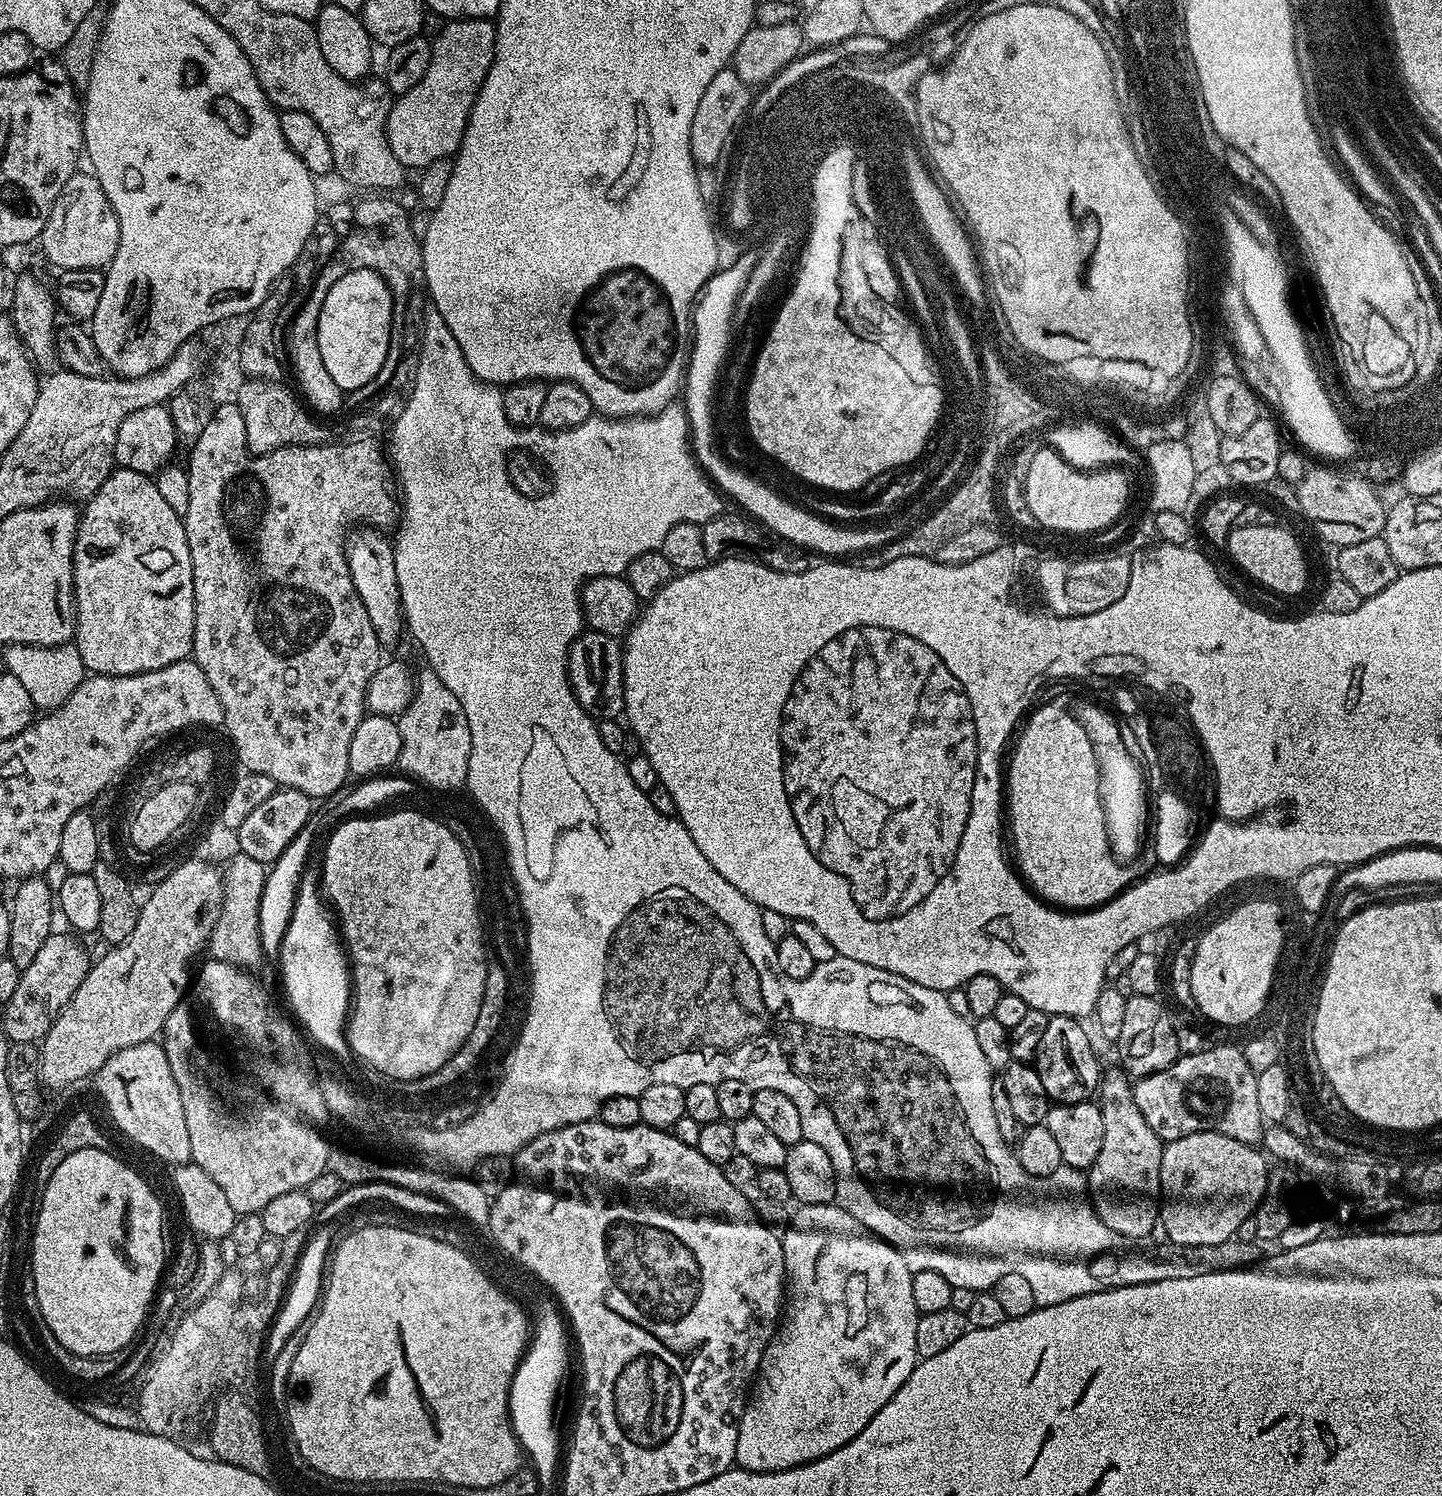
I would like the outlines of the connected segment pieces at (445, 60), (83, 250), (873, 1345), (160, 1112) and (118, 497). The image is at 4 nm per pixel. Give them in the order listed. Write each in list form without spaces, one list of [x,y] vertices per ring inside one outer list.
[[[452,18],[445,23],[443,30],[432,40],[432,57],[426,75],[414,90],[404,96],[395,97],[396,105],[386,112],[388,141],[390,150],[394,150],[394,158],[408,170],[419,170],[430,166],[430,162],[447,160],[455,157],[472,107],[476,104],[476,95],[480,92],[482,82],[490,70],[492,60],[496,56],[496,26],[488,18]]]
[[[95,175],[71,176],[62,186],[62,194],[54,202],[54,210],[40,236],[39,247],[44,247],[44,256],[60,270],[79,268],[107,269],[120,241],[118,218],[106,198],[106,190],[96,181]]]
[[[839,1203],[806,1204],[797,1209],[796,1217],[792,1220],[792,1229],[786,1234],[783,1233],[782,1236],[786,1277],[786,1315],[779,1325],[778,1339],[764,1349],[764,1359],[761,1360],[758,1369],[759,1380],[761,1379],[760,1389],[757,1390],[752,1405],[741,1416],[738,1416],[736,1425],[735,1463],[746,1472],[785,1472],[787,1468],[798,1468],[802,1464],[810,1464],[846,1446],[872,1421],[874,1414],[882,1410],[886,1402],[892,1400],[892,1395],[903,1386],[906,1378],[910,1378],[910,1374],[918,1363],[915,1350],[915,1326],[918,1313],[914,1306],[913,1271],[906,1266],[902,1253],[880,1237],[873,1236]]]
[[[159,1043],[135,1044],[115,1052],[94,1074],[96,1092],[112,1120],[148,1152],[171,1166],[189,1163],[190,1134],[186,1134],[186,1114],[182,1114],[182,1098],[170,1070],[163,1047]]]
[[[117,467],[105,475],[99,488],[91,493],[89,502],[78,516],[76,526],[76,541],[72,543],[72,578],[70,585],[76,595],[76,631],[74,645],[80,652],[81,660],[89,673],[101,676],[133,676],[139,672],[158,670],[162,666],[170,666],[179,660],[187,660],[192,656],[192,639],[194,638],[194,582],[192,581],[192,563],[190,562],[190,546],[186,538],[184,521],[174,514],[170,506],[158,494],[158,486],[141,472],[129,468]]]

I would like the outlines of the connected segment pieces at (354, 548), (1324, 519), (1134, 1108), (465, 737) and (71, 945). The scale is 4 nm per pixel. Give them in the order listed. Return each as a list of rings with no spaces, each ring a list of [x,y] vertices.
[[[371,526],[365,527],[363,530],[365,532],[361,534],[360,540],[364,544],[349,543],[347,545],[348,569],[358,598],[366,606],[366,614],[370,614],[370,622],[374,626],[376,637],[379,638],[381,645],[388,649],[399,642],[400,624],[402,628],[402,605],[400,603],[398,574],[391,551],[383,552],[380,548],[371,548],[368,545],[378,543],[381,533]]]
[[[1309,467],[1305,476],[1295,485],[1295,507],[1312,523],[1312,528],[1323,539],[1323,543],[1336,544],[1339,548],[1354,542],[1366,542],[1366,538],[1381,535],[1388,517],[1386,504],[1380,501],[1371,479],[1347,476],[1332,468]]]
[[[1123,1071],[1103,1073],[1098,1089],[1102,1114],[1102,1150],[1086,1172],[1086,1184],[1096,1191],[1094,1207],[1117,1237],[1148,1236],[1158,1224],[1160,1167],[1164,1144],[1150,1130],[1142,1110],[1134,1102],[1134,1084]]]
[[[425,670],[421,676],[419,673],[414,692],[412,705],[398,720],[402,738],[399,767],[404,767],[409,777],[417,776],[432,788],[442,788],[445,792],[458,789],[462,786],[460,780],[463,780],[468,743],[471,742],[466,714],[458,698],[446,690],[444,683],[431,670]]]
[[[52,934],[46,938],[34,962],[21,971],[14,996],[2,1008],[2,1030],[12,1044],[36,1044],[43,1041],[50,1026],[54,1026],[64,1007],[74,998],[78,986],[82,986],[87,978],[90,967],[88,952],[75,940],[77,937],[72,936]]]

